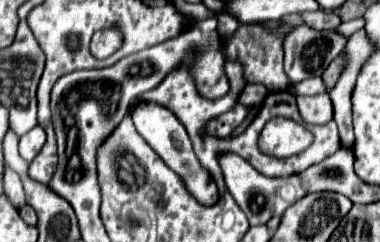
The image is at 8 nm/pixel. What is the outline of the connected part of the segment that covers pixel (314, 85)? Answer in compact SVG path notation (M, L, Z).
M311 77L307 81L295 83L293 89L295 89L297 95L319 95L319 93L327 91L327 87L325 87L325 83L323 83L321 77Z

